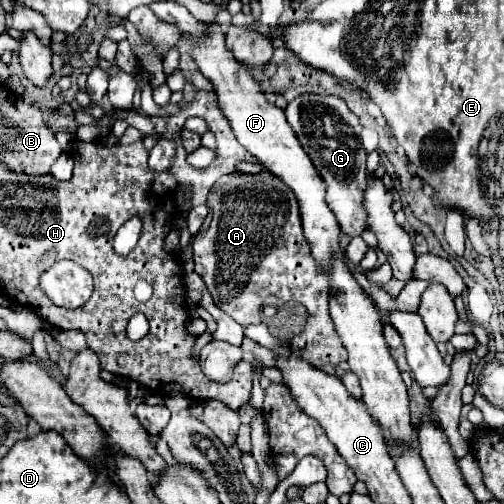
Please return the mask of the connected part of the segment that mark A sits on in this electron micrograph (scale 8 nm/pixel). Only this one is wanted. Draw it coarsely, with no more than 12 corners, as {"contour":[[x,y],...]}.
{"contour":[[270,171],[208,195],[196,273],[234,321],[268,297],[308,309],[312,365],[346,349],[298,201]]}

